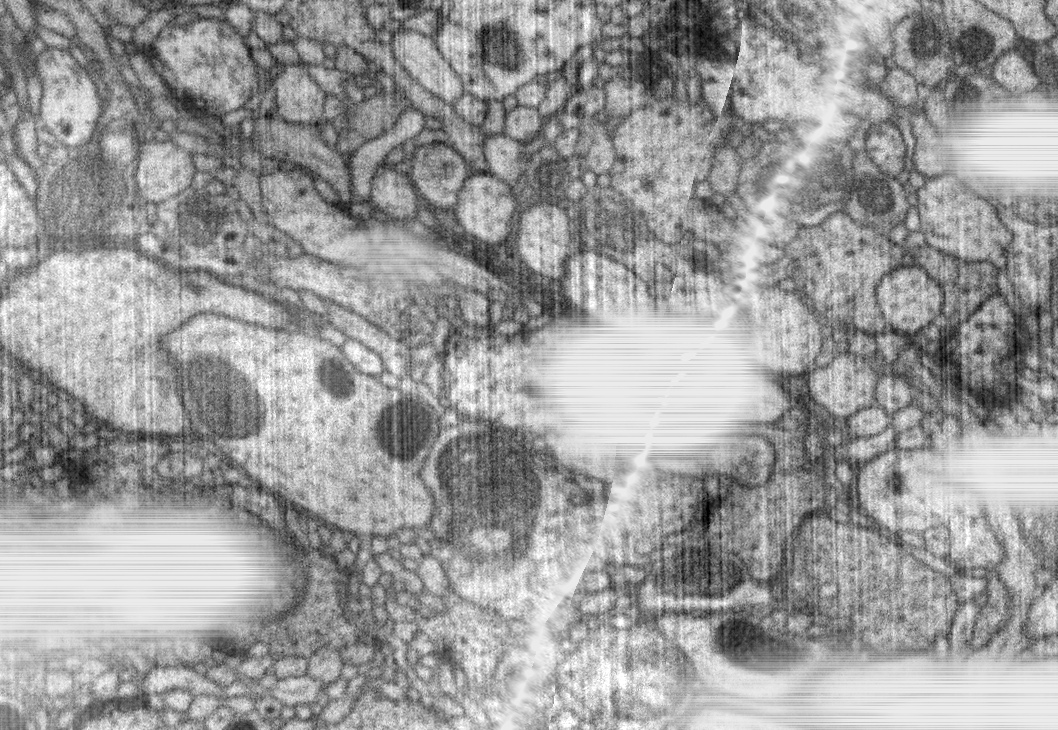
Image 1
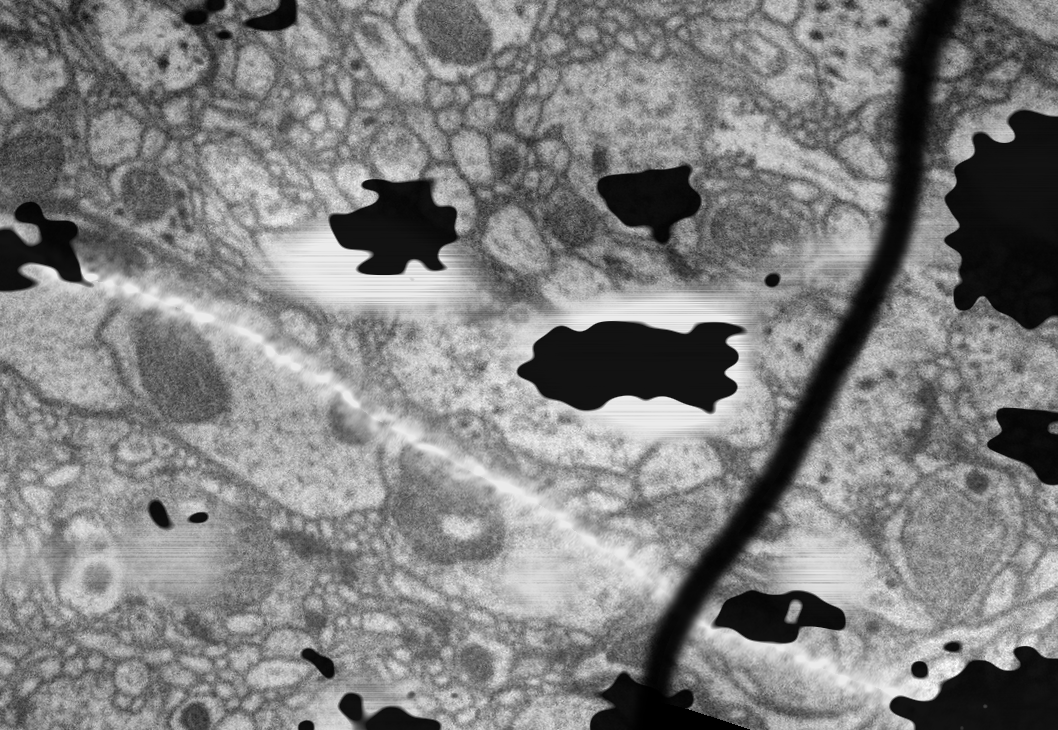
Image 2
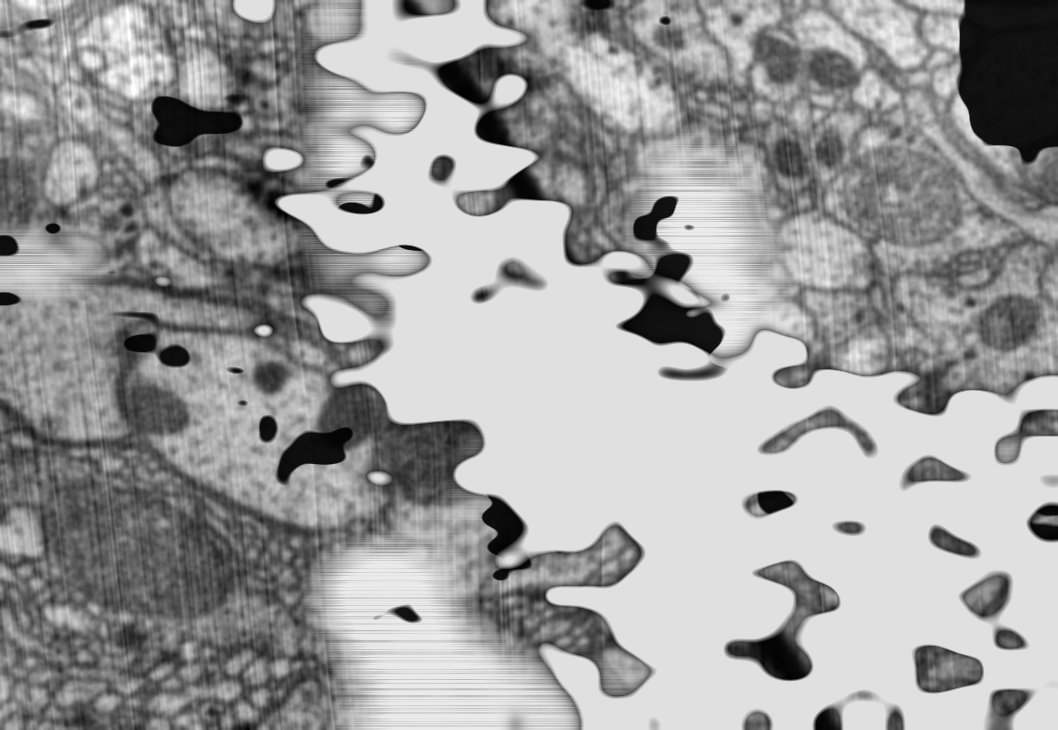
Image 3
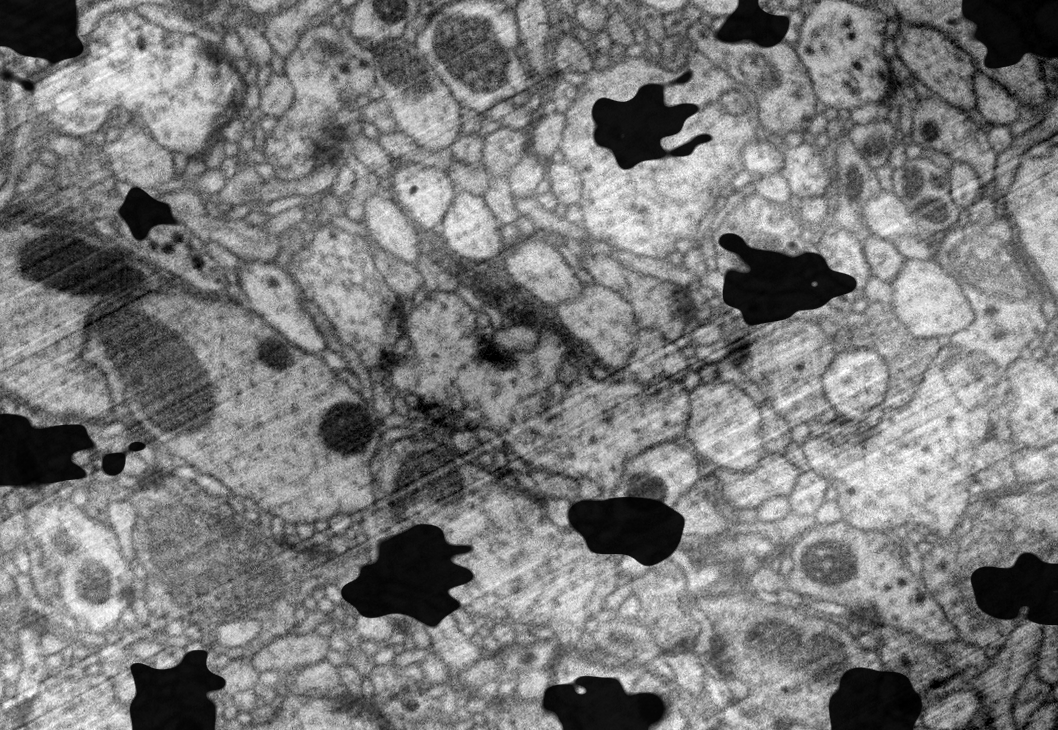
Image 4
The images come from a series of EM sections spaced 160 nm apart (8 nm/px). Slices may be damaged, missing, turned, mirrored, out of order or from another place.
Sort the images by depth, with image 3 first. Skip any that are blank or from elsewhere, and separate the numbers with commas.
3, 1, 2, 4

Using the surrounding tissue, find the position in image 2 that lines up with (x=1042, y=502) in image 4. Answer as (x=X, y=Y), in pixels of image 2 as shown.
(x=1002, y=470)

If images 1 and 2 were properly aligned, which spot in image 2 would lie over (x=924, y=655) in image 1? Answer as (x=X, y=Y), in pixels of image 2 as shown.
(x=833, y=710)

